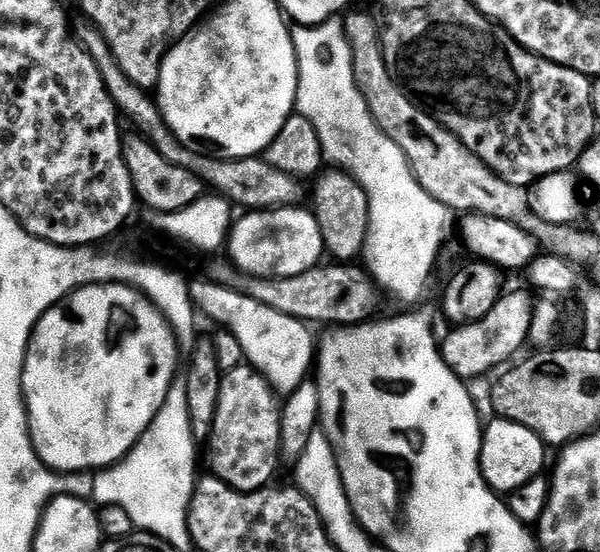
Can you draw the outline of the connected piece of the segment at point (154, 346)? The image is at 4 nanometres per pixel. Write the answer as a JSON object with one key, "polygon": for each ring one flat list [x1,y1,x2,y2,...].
{"polygon":[[91,283,88,287,79,287,77,291,73,291,57,307,51,307,32,330,32,339,28,343,22,373,24,407,28,411,28,432,32,435,32,448,36,451,36,456,47,467,61,473,96,473,103,468,112,467,124,459,130,453,133,445,142,437,142,433,146,433,146,429,150,429,150,421,154,421,155,415,166,400,166,395,170,394,173,389,176,379,174,378,176,375,176,349,178,350,176,334,161,311,156,308,155,303,137,288,130,287,126,283]]}

